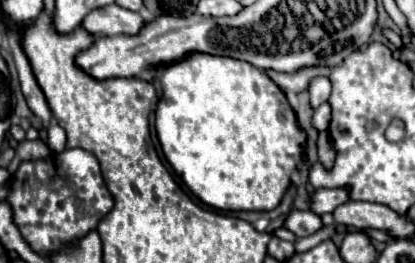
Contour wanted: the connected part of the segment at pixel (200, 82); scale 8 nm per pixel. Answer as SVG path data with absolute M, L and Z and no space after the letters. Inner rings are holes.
M192 54L186 60L164 68L160 84L164 98L156 108L158 140L166 160L190 192L216 210L274 210L290 188L292 172L306 160L306 132L290 102L268 74L244 60Z

